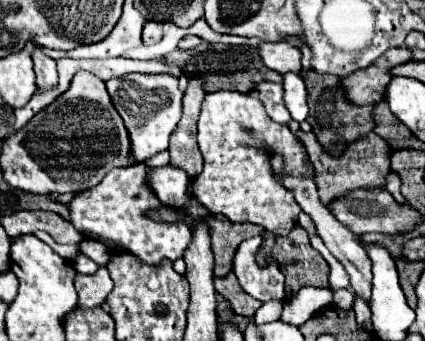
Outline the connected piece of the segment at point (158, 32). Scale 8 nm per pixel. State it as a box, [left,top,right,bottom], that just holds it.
[142,22,162,44]

